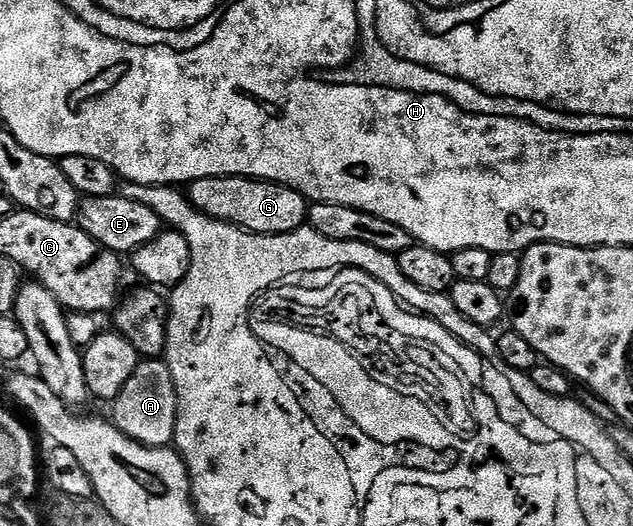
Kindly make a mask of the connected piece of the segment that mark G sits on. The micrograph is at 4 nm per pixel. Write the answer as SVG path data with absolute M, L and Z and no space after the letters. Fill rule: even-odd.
M240 175L197 179L196 182L189 184L188 198L191 205L200 213L230 223L234 227L243 227L254 235L283 235L298 231L308 223L308 201L303 195L296 193L296 189L279 183L266 183L263 179L243 179Z

